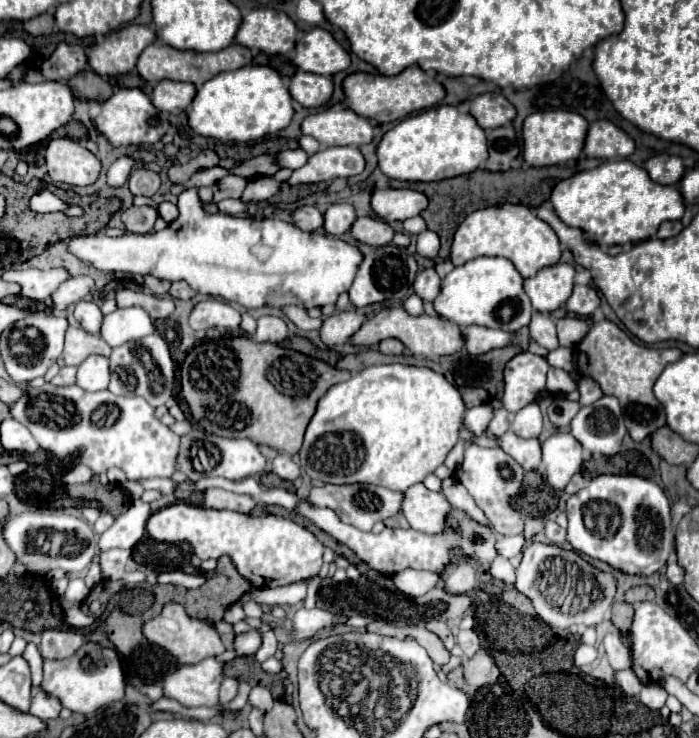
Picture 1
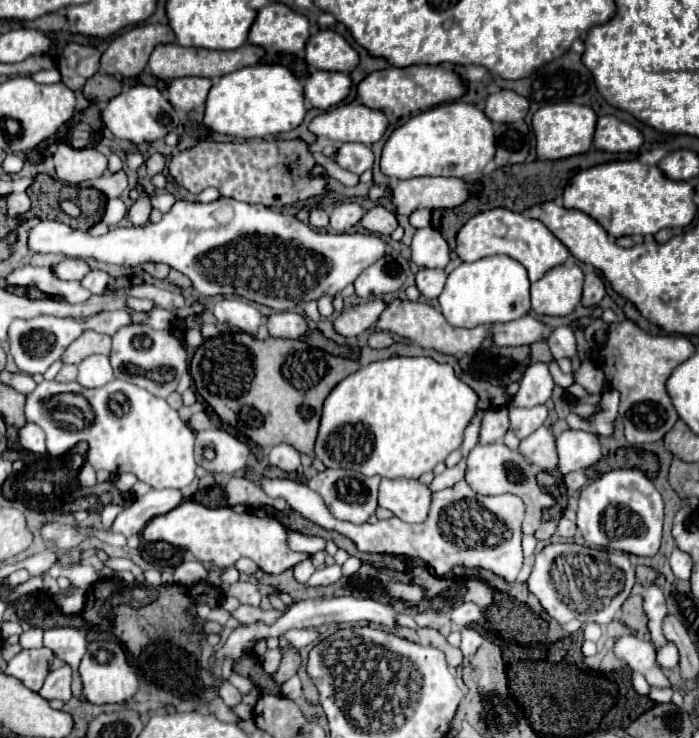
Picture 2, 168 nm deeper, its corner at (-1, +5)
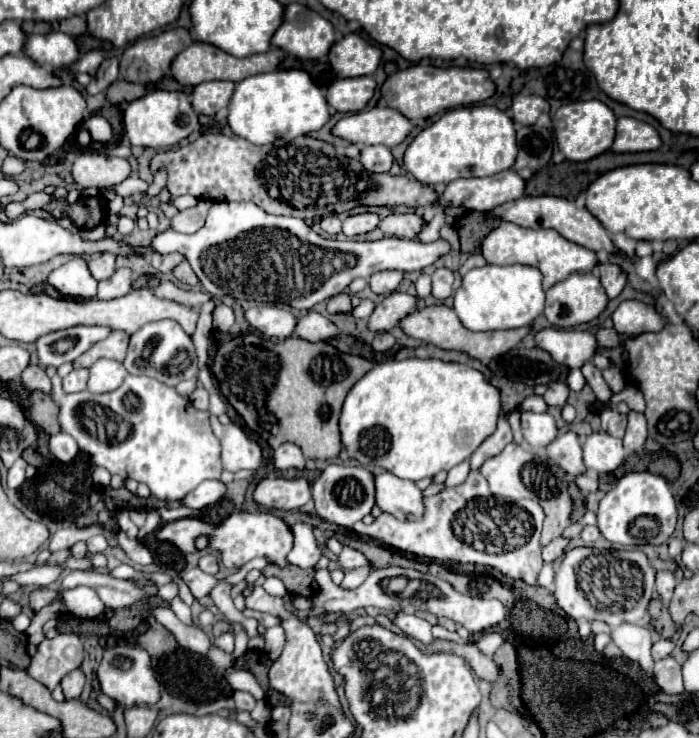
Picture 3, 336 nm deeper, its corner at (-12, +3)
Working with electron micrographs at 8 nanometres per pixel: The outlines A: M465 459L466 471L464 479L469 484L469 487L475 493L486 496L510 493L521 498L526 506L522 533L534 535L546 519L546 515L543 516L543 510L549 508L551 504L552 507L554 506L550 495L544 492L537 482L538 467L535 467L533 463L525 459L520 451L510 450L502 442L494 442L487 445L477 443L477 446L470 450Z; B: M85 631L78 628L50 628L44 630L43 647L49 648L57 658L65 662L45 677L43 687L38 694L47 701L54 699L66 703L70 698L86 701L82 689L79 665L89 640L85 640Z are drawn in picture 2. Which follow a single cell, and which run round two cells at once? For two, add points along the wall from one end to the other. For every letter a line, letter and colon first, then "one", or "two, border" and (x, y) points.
A: one
B: two, border (65, 662), (71, 669), (72, 696)

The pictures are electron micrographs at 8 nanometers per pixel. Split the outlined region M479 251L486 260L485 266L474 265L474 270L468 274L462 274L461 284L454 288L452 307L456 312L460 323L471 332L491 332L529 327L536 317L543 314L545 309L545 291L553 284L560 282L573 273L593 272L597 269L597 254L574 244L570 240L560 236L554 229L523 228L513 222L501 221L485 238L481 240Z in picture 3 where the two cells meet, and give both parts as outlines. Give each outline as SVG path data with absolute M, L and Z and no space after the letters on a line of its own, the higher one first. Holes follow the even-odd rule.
M501 221L498 227L486 234L481 240L479 251L487 264L527 264L538 268L543 274L544 291L548 291L553 284L568 278L570 274L593 272L597 269L597 254L594 251L566 240L556 230L523 228L507 221Z
M527 264L474 265L474 270L462 274L461 284L454 288L452 307L460 323L471 332L491 332L529 327L545 309L543 274Z

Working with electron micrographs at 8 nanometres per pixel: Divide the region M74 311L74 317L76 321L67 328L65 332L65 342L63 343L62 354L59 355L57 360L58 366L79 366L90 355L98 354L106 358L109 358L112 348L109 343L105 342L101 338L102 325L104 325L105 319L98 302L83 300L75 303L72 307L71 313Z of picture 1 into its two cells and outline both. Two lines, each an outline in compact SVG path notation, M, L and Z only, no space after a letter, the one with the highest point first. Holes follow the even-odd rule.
M83 300L75 303L71 313L74 311L76 317L76 325L82 330L87 331L89 335L99 336L101 334L102 325L105 319L98 302Z
M71 324L65 332L62 354L57 360L58 366L79 366L90 355L98 354L109 358L112 352L109 343L101 336L89 335L78 325Z

